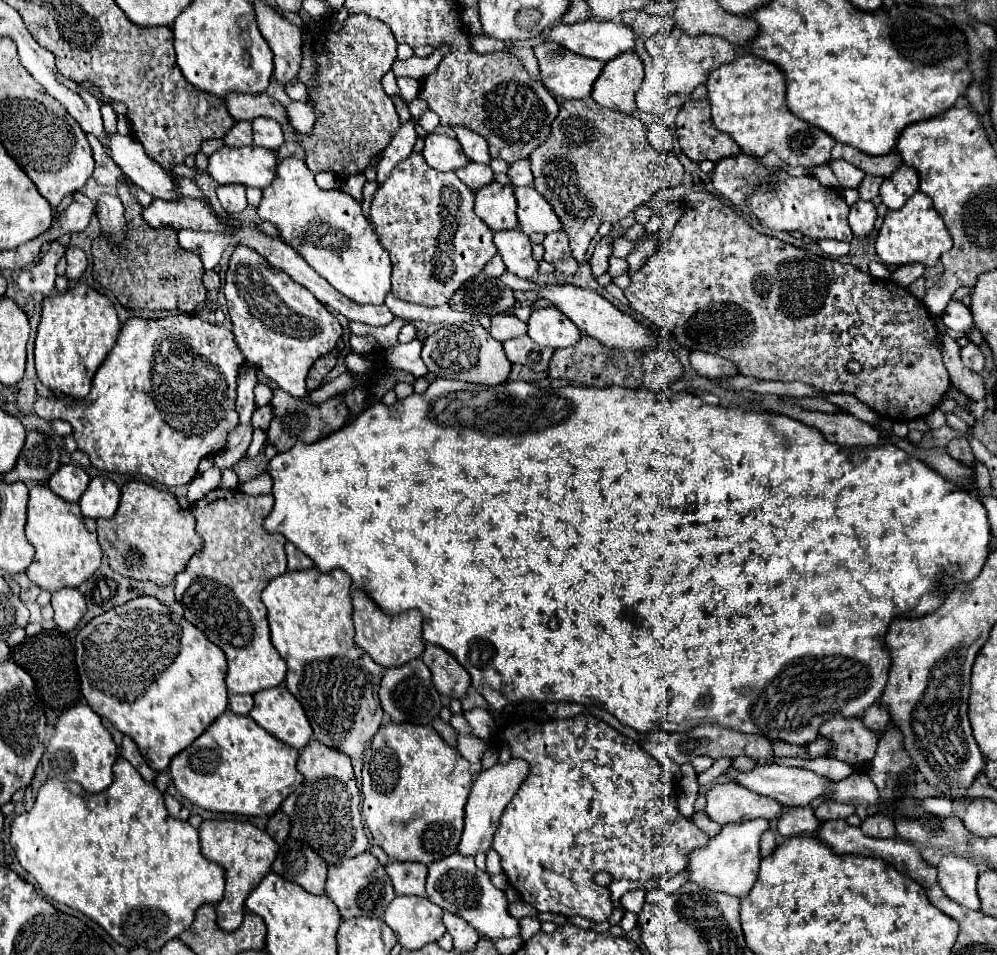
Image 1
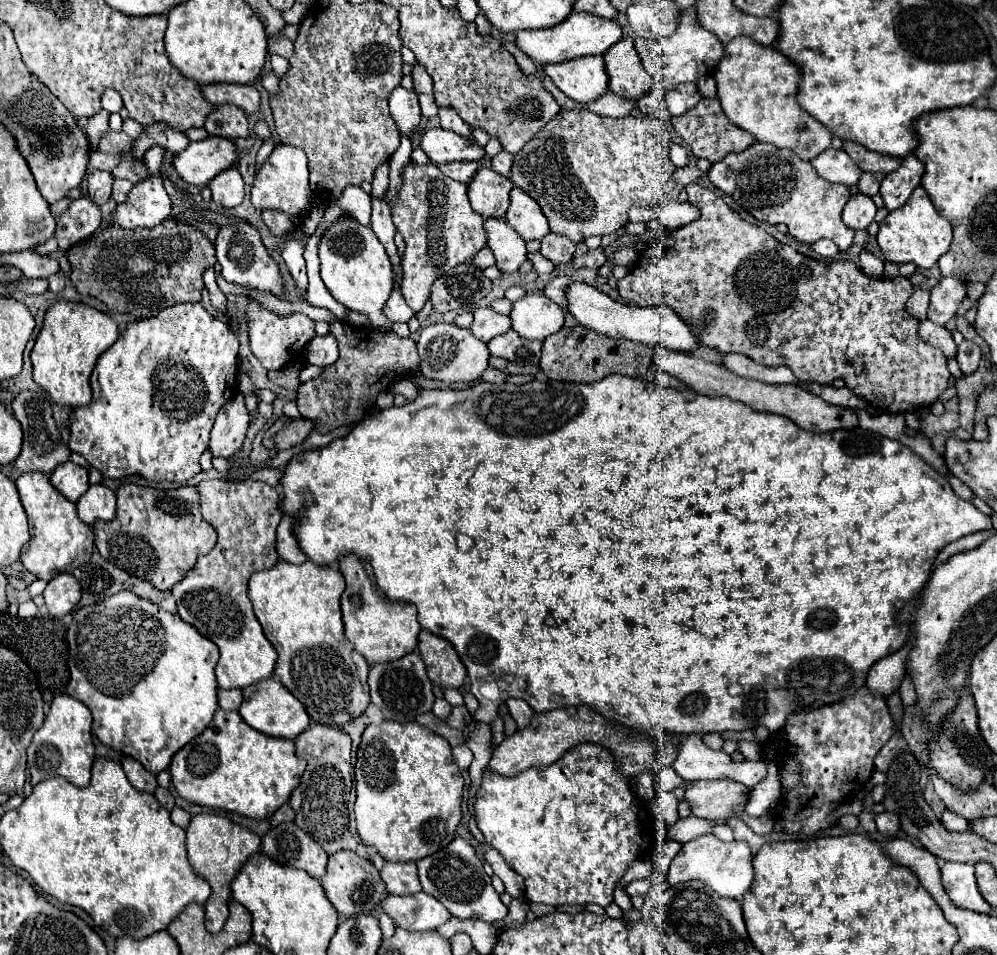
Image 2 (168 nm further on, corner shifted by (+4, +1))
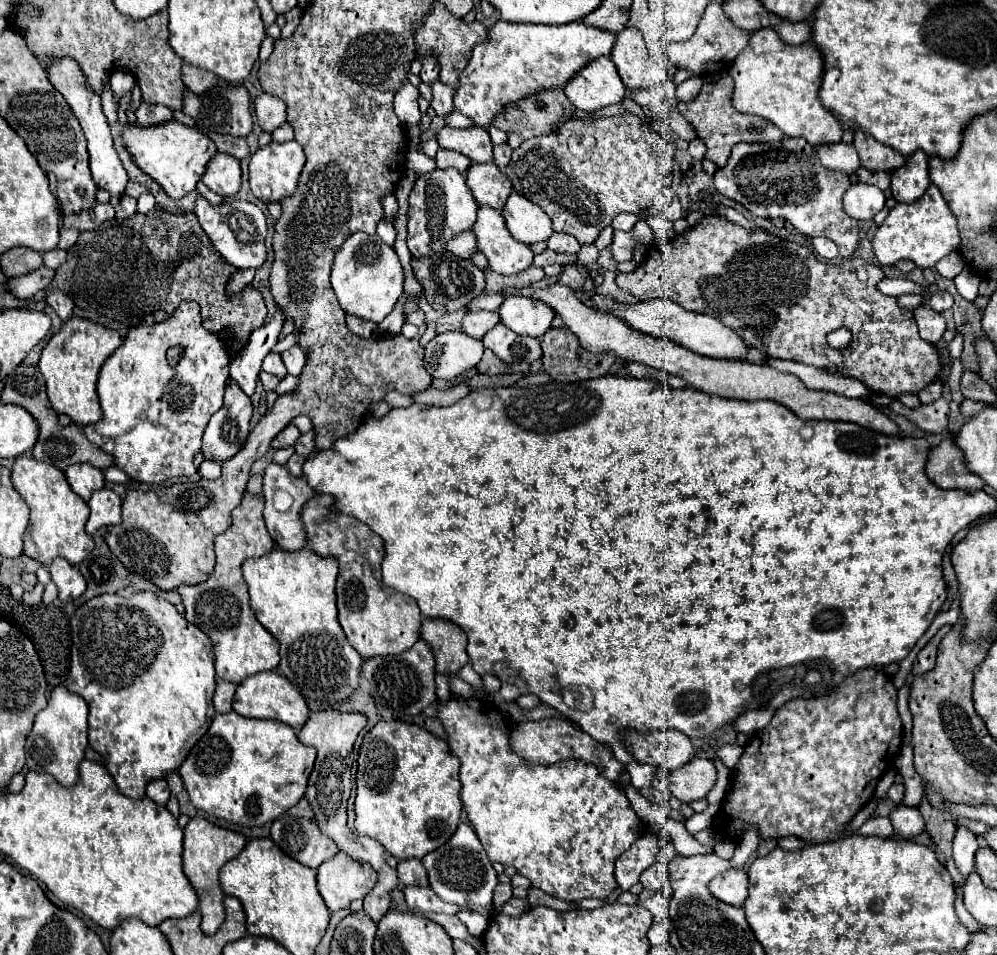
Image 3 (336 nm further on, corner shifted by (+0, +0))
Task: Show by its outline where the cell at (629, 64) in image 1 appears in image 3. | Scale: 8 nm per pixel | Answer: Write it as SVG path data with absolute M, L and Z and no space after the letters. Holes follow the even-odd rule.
M626 26L624 32L616 34L616 44L610 58L616 64L626 90L648 88L652 84L652 76L648 74L652 62L638 28Z

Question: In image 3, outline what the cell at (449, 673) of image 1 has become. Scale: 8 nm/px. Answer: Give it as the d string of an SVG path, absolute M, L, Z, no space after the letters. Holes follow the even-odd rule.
M424 620L422 640L432 648L436 672L442 676L454 676L470 662L466 654L466 634L448 620Z

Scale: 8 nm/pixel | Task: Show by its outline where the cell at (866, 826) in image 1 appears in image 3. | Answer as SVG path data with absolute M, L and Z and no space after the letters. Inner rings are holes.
M902 804L890 812L890 822L894 826L894 834L900 838L914 838L920 832L924 832L924 826L926 826L918 810Z

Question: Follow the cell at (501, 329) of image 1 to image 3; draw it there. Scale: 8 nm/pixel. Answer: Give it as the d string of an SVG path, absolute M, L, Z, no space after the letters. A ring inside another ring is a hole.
M488 310L466 312L466 316L462 320L462 330L472 338L482 338L496 324L500 324L500 314L498 312L488 312Z

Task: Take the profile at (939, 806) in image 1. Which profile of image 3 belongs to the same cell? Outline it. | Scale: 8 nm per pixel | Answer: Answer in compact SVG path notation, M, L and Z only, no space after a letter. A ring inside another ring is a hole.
M956 826L952 850L954 850L954 862L960 870L960 874L968 876L968 872L974 870L974 856L978 850L976 834L972 830L968 830L966 826Z

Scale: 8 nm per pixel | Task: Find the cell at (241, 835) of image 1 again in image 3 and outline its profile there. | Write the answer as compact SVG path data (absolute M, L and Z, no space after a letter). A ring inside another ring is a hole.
M194 816L184 828L184 854L182 854L184 874L200 896L198 910L202 914L200 928L204 934L214 934L224 922L226 912L224 912L224 890L220 886L220 870L228 860L236 858L244 850L246 842L248 838L242 832L220 828L202 816Z

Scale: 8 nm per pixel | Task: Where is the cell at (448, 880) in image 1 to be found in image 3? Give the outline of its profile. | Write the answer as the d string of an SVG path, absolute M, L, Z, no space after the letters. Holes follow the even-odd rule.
M460 822L458 830L454 832L454 836L444 846L440 846L438 850L424 856L422 864L428 872L430 888L444 902L456 904L460 908L466 908L470 904L480 906L480 908L490 908L492 906L494 888L498 884L496 872L494 872L492 862L486 856L484 848L480 848L480 840L476 840L476 834L472 832L470 826L466 826L466 822Z

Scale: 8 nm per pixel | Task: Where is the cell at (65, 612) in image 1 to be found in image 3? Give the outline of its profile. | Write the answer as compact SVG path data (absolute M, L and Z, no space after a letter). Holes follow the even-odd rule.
M56 558L50 566L50 576L52 576L52 582L58 586L58 598L62 602L76 600L86 590L84 576L74 566L70 566L66 560Z

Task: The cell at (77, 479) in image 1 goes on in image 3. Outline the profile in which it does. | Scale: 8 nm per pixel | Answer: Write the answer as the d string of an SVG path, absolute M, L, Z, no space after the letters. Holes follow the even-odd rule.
M72 464L70 468L66 468L66 480L72 486L72 490L84 498L86 502L90 500L94 488L100 490L104 488L104 476L100 468L94 468L90 464Z

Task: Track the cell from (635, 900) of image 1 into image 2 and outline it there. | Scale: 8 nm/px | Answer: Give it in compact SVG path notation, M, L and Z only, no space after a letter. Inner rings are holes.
M634 879L634 881L630 881L630 885L626 887L626 891L628 891L630 897L632 897L632 895L646 895L648 889L650 889L650 879Z

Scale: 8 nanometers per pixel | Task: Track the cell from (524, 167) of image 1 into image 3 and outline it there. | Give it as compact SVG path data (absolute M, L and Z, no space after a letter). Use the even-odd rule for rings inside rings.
M500 144L500 146L494 146L494 162L504 168L508 162L510 162L510 156L512 156L512 148L508 144Z

